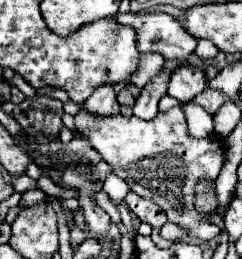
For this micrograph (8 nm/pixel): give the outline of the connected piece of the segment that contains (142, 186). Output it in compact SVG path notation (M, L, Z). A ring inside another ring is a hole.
M171 108L167 112L159 112L153 120L139 120L137 116L95 116L95 114L87 114L85 110L75 114L75 130L85 136L91 146L101 152L101 156L105 158L105 162L109 166L113 166L113 172L123 178L133 192L137 192L139 196L147 196L151 198L155 204L159 204L165 212L169 222L185 228L189 232L189 236L193 238L201 238L203 242L213 240L215 236L221 234L221 228L215 224L211 224L207 218L207 214L199 214L193 208L193 198L195 198L195 186L201 178L207 180L217 180L223 164L225 164L225 146L219 138L211 136L211 138L191 138L187 134L187 122L183 116L183 110Z

